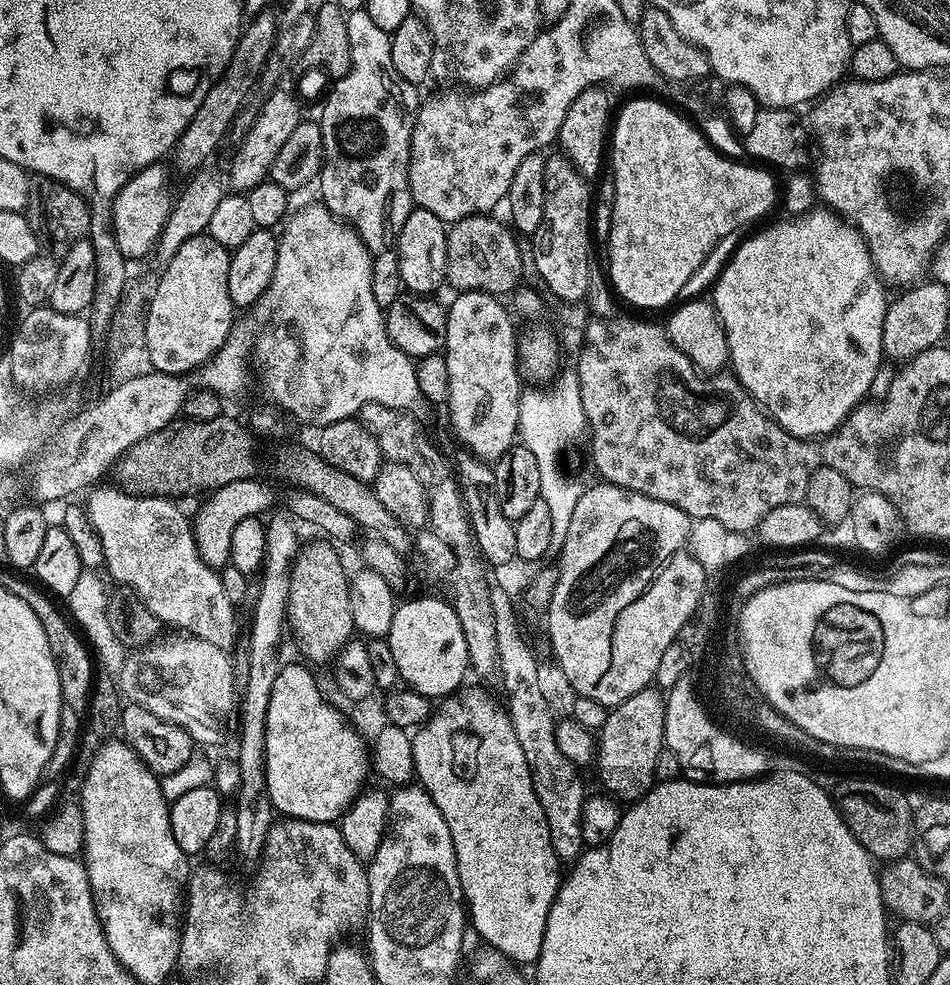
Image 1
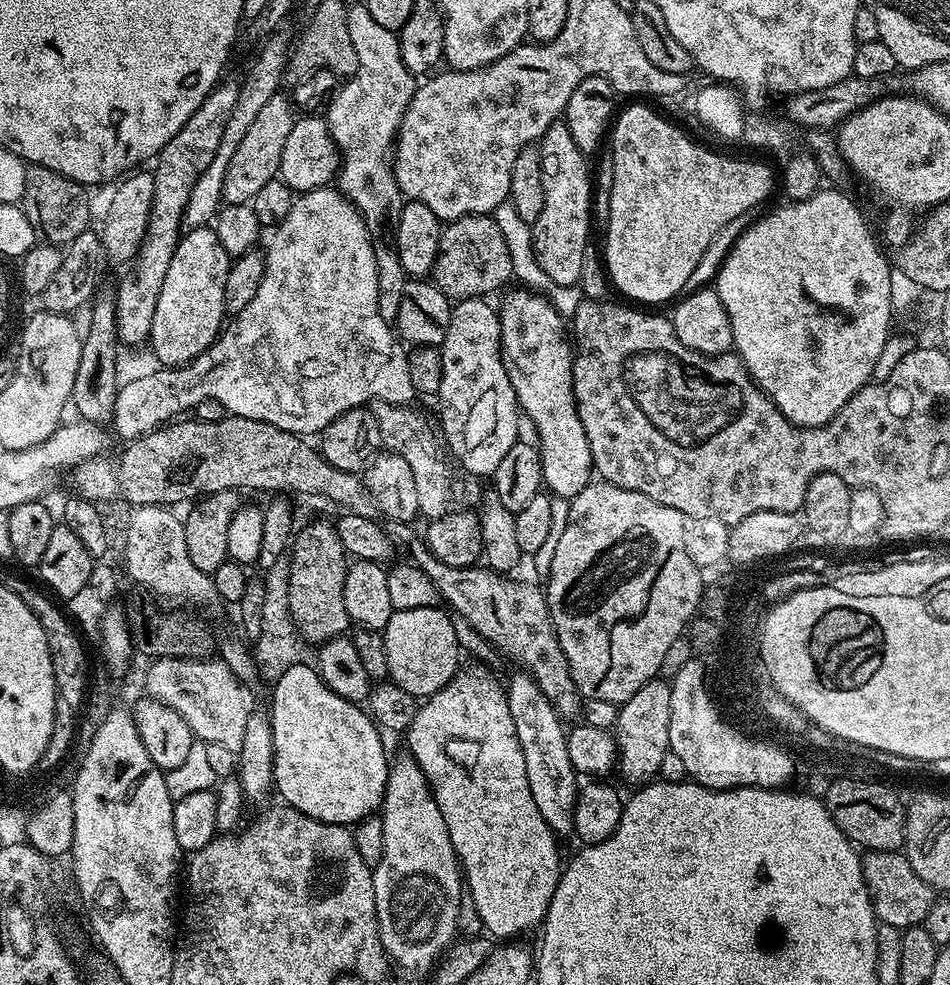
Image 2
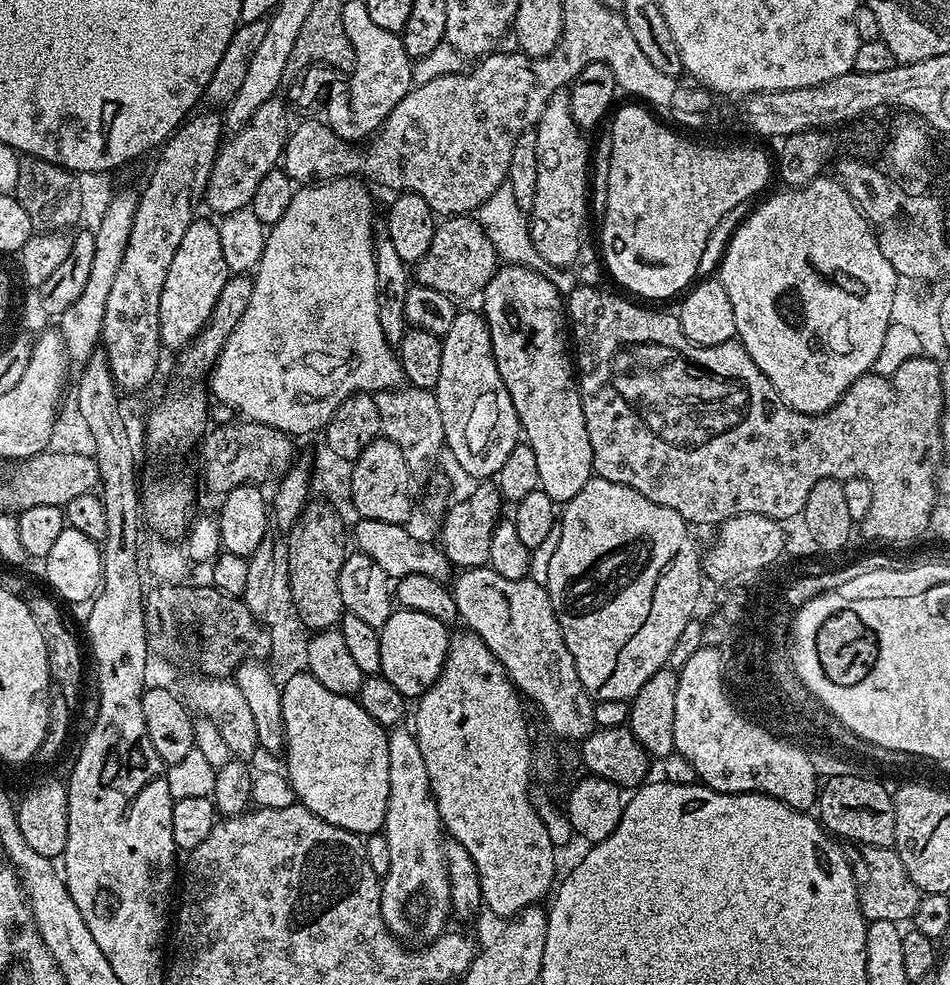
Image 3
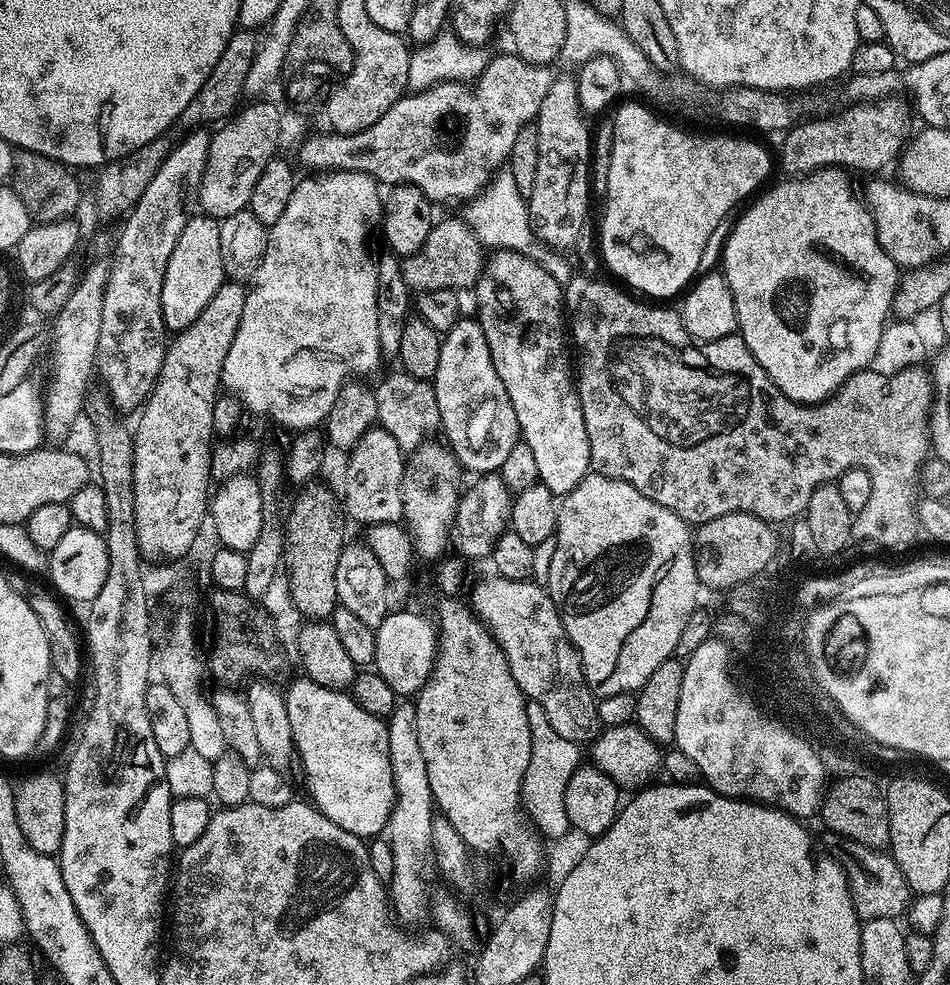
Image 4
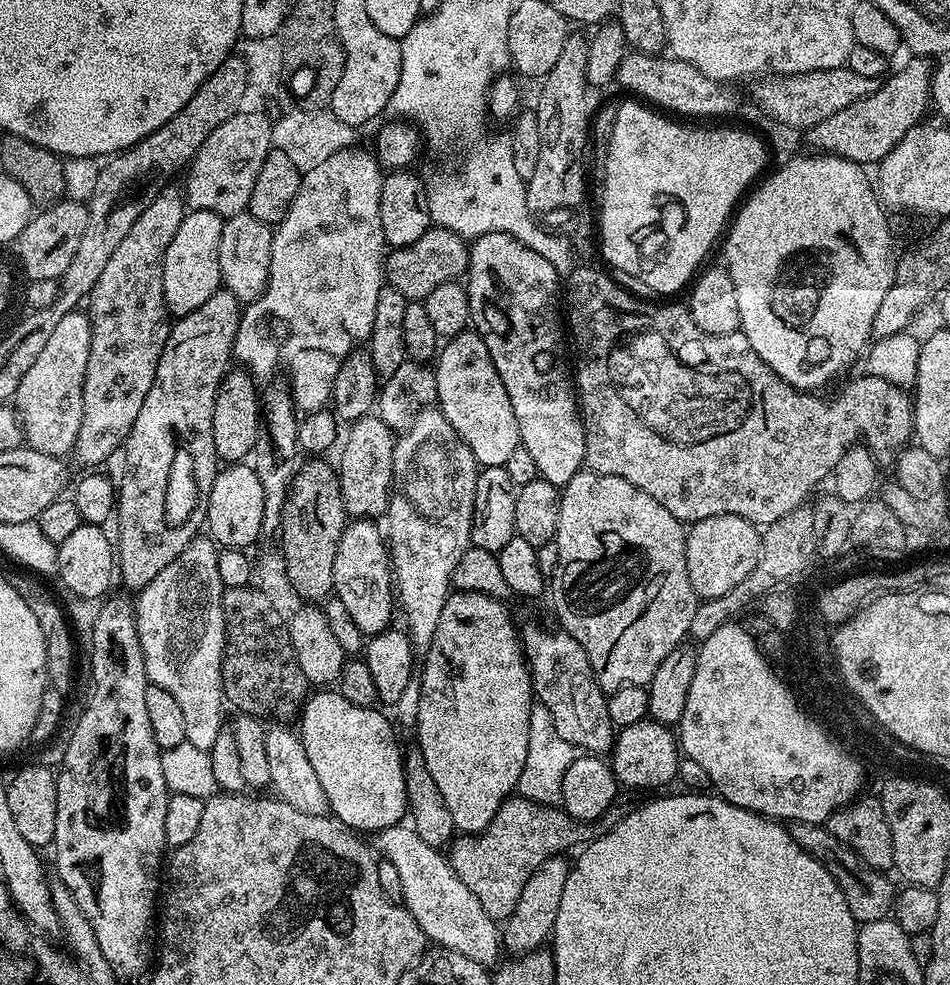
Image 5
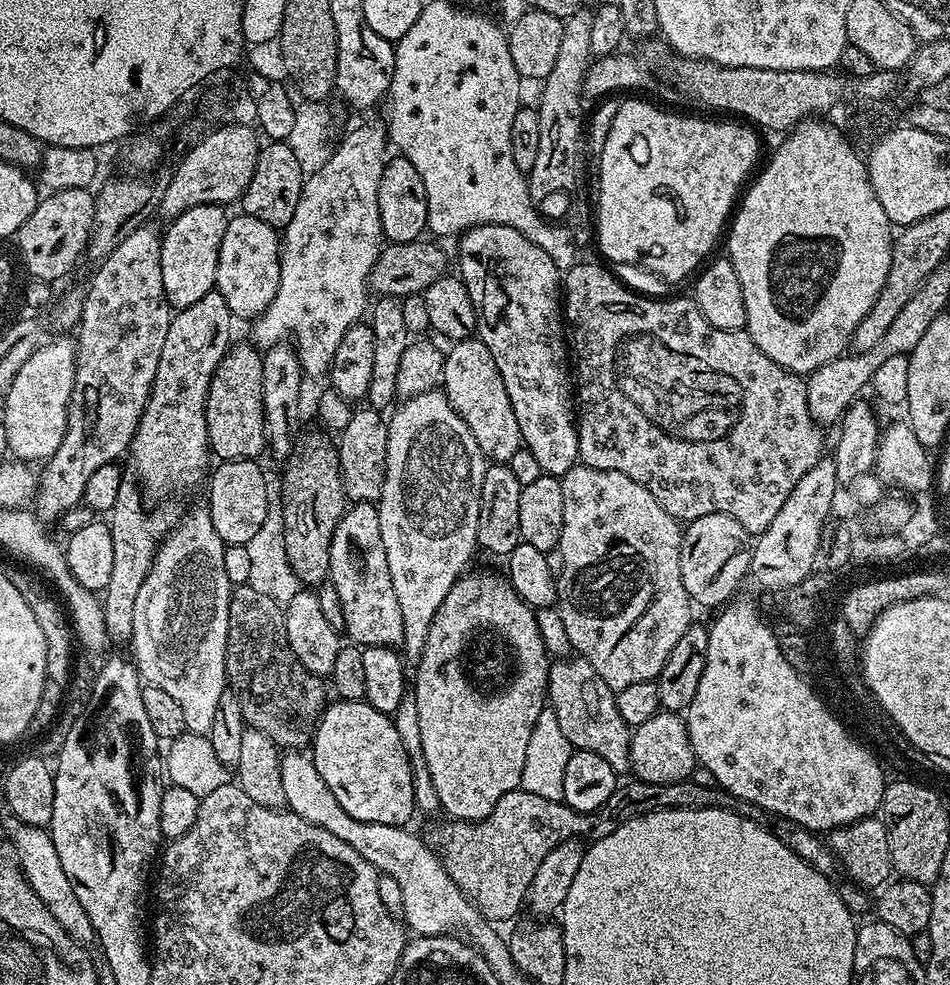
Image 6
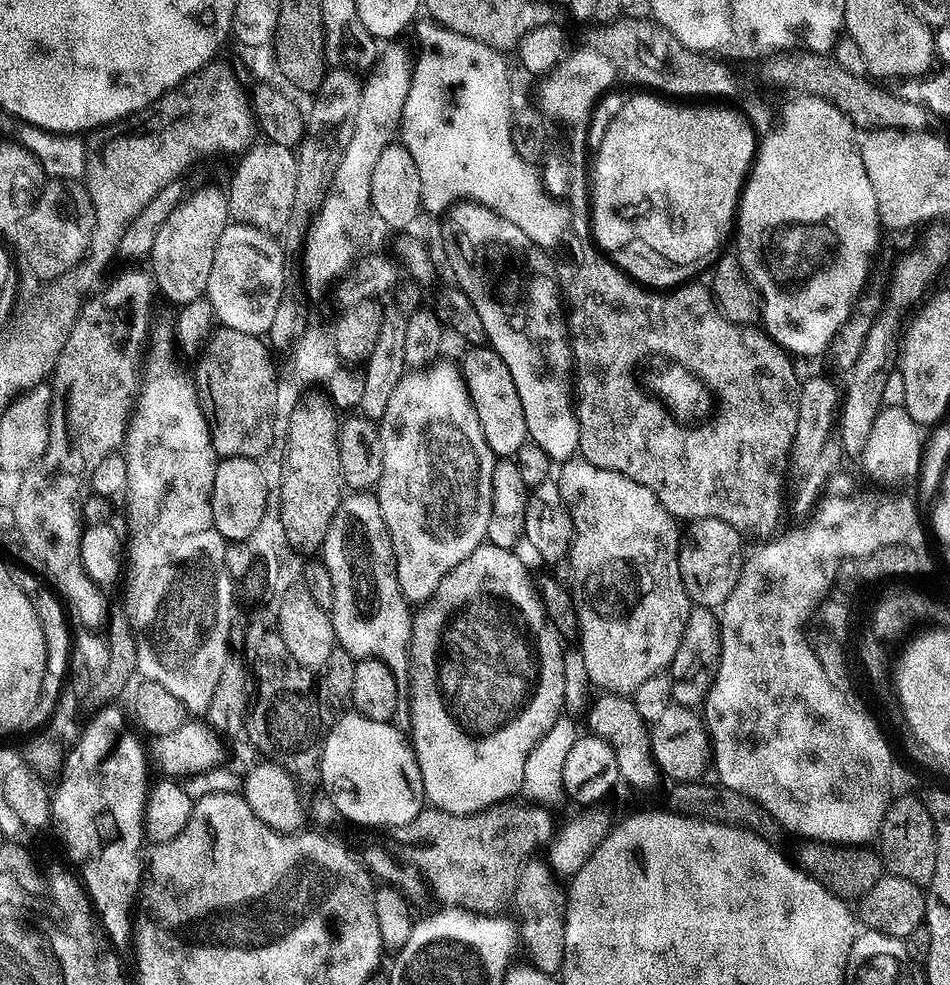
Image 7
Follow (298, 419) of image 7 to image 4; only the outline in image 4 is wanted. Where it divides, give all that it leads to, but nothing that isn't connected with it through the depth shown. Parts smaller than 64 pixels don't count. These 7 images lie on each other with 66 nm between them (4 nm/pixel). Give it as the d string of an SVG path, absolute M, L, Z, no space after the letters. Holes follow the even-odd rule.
M309 483L297 491L300 493L297 494L296 500L294 496L291 501L287 523L284 526L285 544L282 564L286 569L294 606L298 606L301 617L309 621L327 621L333 610L338 607L336 589L338 558L346 543L344 537L346 520L338 507L337 493L335 496L326 485L320 483Z

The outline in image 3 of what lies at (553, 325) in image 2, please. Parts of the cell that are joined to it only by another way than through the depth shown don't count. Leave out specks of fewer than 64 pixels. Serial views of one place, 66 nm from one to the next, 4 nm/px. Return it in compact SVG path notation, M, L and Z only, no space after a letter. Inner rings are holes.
M508 262L497 267L490 282L482 289L483 296L482 315L490 330L494 362L498 366L498 374L502 374L502 382L506 382L510 402L514 402L523 439L534 450L540 488L557 505L563 506L574 498L574 494L578 494L578 490L582 490L582 486L586 486L588 480L593 479L594 473L590 434L586 434L586 414L582 414L570 340L566 335L566 304L562 293L542 273Z

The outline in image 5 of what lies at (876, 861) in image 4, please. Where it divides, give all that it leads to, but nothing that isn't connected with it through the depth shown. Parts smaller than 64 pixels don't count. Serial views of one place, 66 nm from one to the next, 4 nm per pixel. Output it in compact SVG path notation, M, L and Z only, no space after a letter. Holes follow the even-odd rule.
M794 820L787 825L787 829L790 838L794 838L794 842L802 846L802 850L809 852L814 859L822 862L822 866L826 866L826 870L830 870L830 874L844 891L850 914L857 922L863 925L871 920L887 917L893 911L897 885L892 885L884 877L887 875L881 869L871 868L869 864L865 864L864 859L854 849L841 844L840 839L832 833L831 827Z

